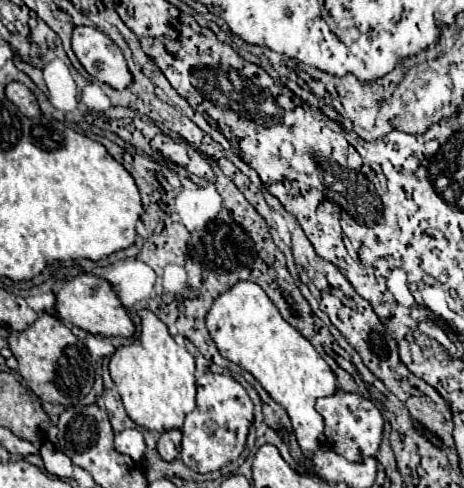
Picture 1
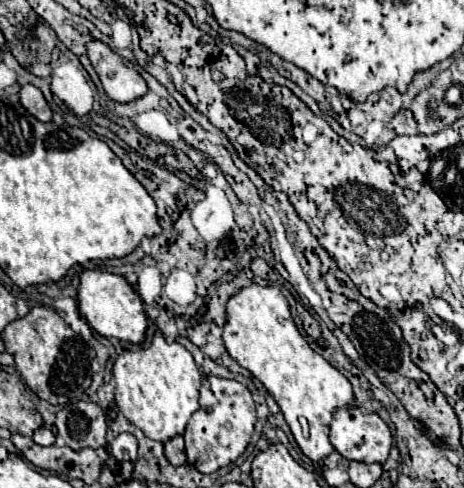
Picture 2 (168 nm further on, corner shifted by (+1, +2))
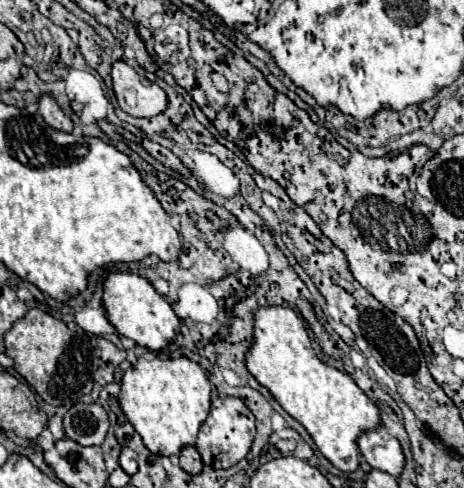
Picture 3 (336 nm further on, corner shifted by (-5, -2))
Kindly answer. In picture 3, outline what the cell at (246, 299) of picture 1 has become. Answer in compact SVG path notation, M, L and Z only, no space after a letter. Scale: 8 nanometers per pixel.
M284 306L258 308L254 316L254 346L246 356L248 372L274 396L274 400L298 420L318 450L342 472L360 466L358 436L380 428L378 406L356 386L350 374L324 364L312 346L304 320Z

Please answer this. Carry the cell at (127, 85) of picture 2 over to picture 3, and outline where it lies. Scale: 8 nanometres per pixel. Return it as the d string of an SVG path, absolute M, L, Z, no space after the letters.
M116 62L112 66L112 80L118 104L126 114L152 118L168 108L166 92L158 84L142 78L126 62Z

